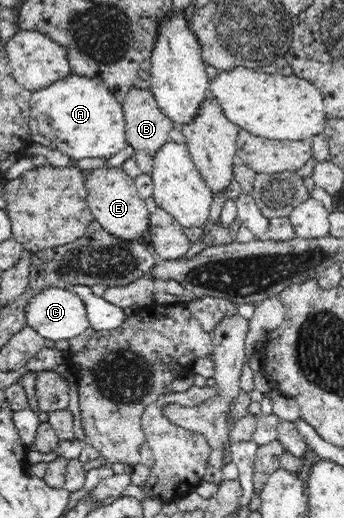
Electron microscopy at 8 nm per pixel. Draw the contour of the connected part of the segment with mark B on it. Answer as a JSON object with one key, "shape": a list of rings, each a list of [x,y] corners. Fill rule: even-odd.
{"shape":[[[131,88],[123,102],[127,145],[137,151],[158,152],[175,127],[160,111],[151,89]]]}

